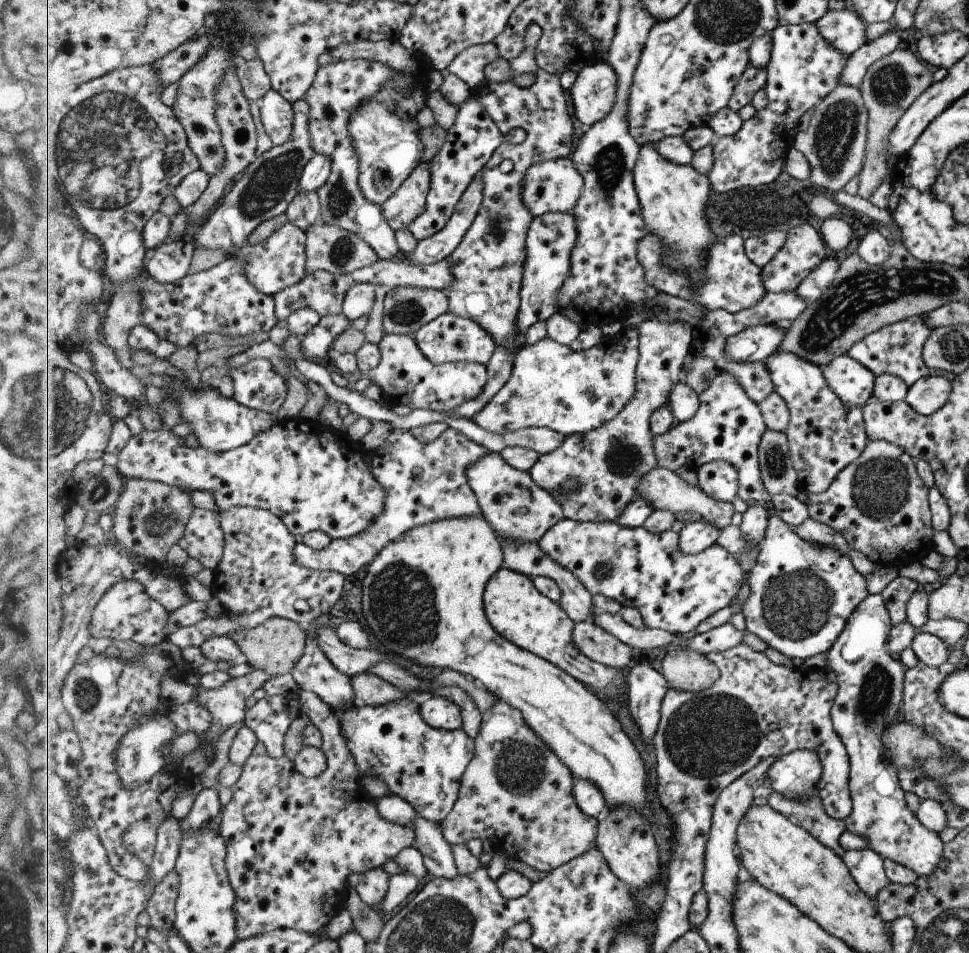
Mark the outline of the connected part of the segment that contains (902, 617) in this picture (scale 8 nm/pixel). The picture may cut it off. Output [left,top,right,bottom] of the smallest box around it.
[880,574,917,625]

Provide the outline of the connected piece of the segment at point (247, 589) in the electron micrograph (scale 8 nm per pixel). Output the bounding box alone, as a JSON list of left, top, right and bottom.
[167,507,346,649]

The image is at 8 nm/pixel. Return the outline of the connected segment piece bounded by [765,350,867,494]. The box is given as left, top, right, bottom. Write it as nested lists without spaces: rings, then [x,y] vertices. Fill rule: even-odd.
[[[777,350],[765,364],[771,371],[777,394],[788,402],[792,414],[786,435],[802,491],[806,494],[825,492],[837,473],[853,462],[867,445],[861,410],[841,402],[828,386],[820,367],[796,354]]]

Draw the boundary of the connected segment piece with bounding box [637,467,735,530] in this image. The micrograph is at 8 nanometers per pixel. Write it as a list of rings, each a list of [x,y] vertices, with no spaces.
[[[657,467],[655,470],[646,474],[641,481],[639,497],[646,498],[657,509],[672,510],[673,512],[693,512],[709,521],[711,524],[717,525],[721,530],[727,528],[733,520],[735,514],[735,506],[730,502],[723,502],[709,496],[700,484],[695,486],[686,482],[681,478],[680,474],[665,467]]]

